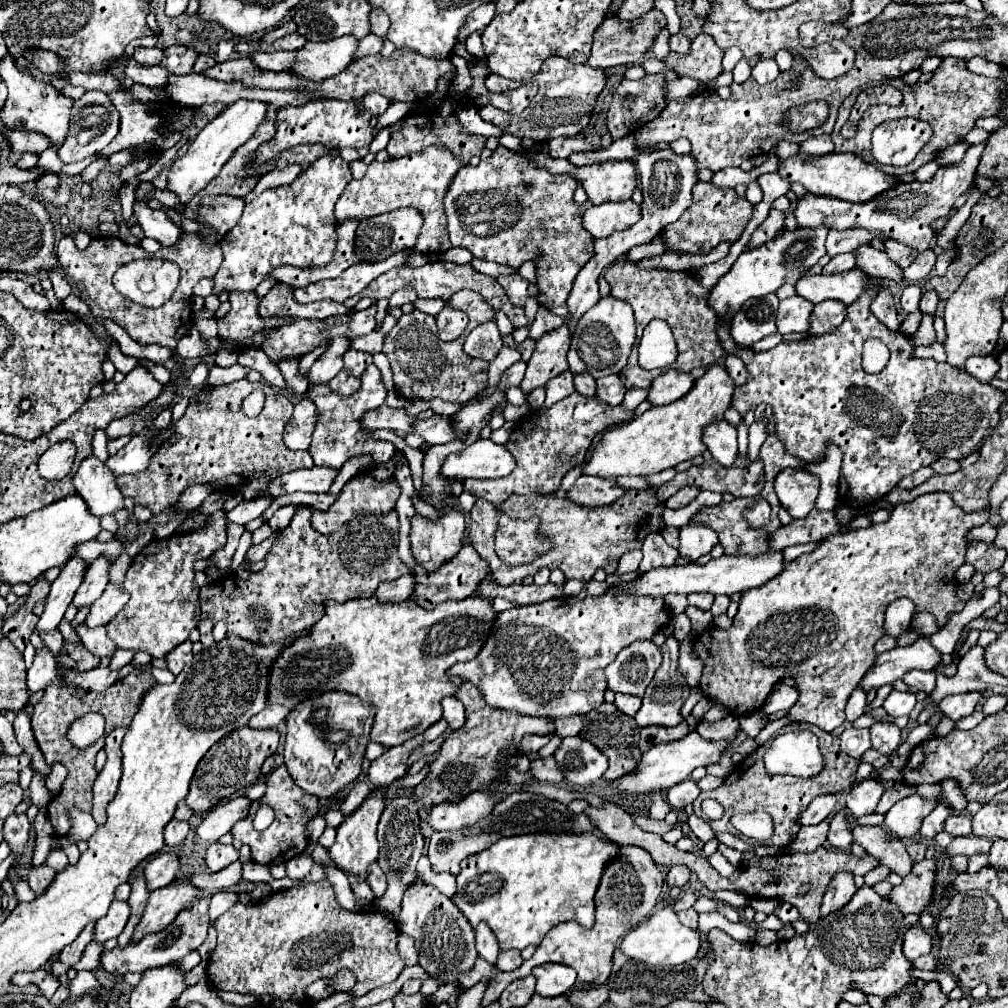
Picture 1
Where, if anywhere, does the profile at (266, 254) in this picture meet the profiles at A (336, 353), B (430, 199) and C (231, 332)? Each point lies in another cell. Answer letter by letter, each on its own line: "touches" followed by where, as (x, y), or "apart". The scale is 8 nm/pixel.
A: apart
B: touches (337, 200)
C: touches (242, 291)

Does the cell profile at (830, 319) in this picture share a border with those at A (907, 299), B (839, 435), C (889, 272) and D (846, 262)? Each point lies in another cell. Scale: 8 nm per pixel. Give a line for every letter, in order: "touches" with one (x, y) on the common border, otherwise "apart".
A: apart
B: touches (834, 329)
C: apart
D: apart

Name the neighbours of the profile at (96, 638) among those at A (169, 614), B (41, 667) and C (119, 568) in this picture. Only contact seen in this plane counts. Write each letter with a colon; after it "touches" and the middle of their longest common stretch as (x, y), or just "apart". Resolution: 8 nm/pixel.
A: touches (110, 638)
B: apart
C: apart

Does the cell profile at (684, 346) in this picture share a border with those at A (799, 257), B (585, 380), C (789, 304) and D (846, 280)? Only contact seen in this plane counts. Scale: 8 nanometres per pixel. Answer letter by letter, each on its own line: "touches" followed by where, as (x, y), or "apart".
A: touches (709, 306)
B: apart
C: apart
D: apart

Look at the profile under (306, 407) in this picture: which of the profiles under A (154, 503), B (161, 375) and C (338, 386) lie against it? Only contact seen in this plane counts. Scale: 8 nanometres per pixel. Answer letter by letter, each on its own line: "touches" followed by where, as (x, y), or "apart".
A: touches (283, 432)
B: apart
C: apart

